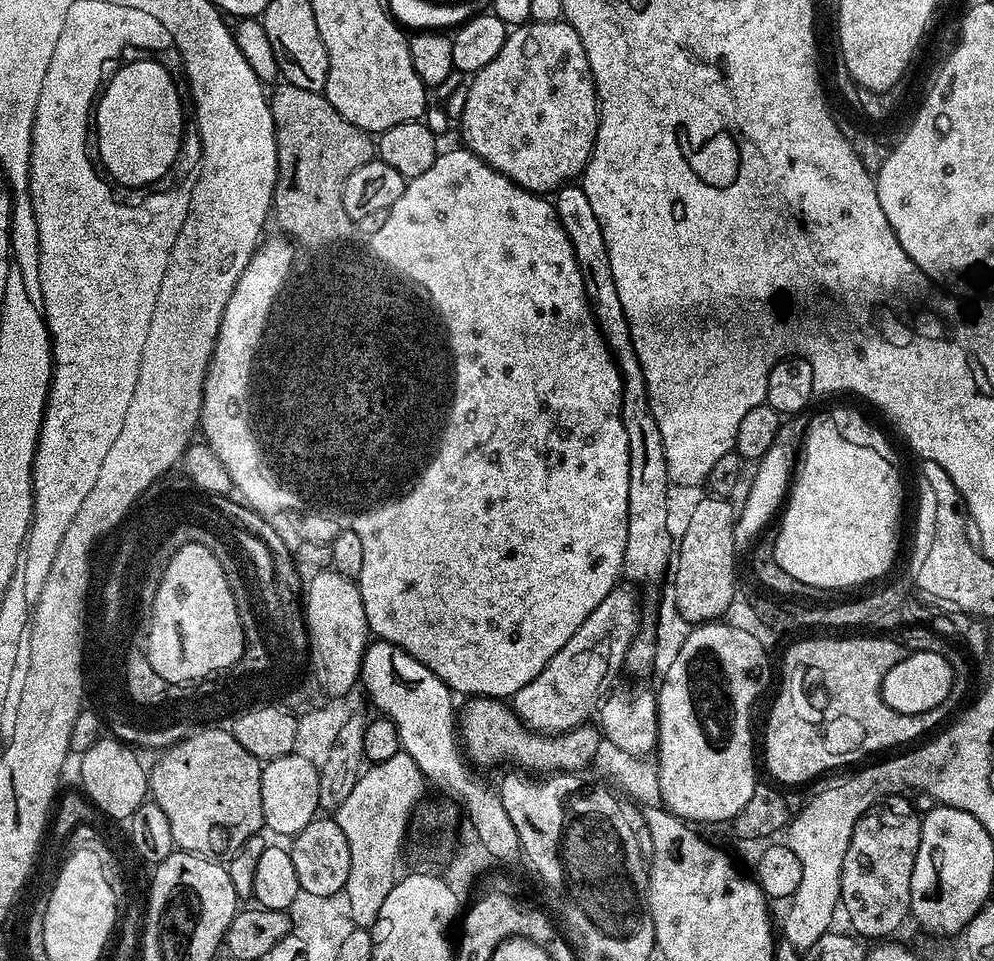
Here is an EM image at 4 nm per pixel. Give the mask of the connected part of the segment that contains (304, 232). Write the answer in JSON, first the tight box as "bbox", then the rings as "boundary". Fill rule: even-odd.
{"bbox":[270,82,377,248],"boundary":[[[280,82],[271,89],[270,103],[278,154],[276,189],[272,195],[274,224],[276,220],[277,226],[285,232],[281,232],[285,237],[291,238],[297,245],[305,244],[308,248],[320,248],[323,244],[346,239],[354,232],[354,221],[344,205],[346,178],[350,178],[358,166],[366,166],[377,155],[373,137],[354,126],[354,122],[346,122],[346,118],[334,110],[323,92],[302,90],[302,86]]]}

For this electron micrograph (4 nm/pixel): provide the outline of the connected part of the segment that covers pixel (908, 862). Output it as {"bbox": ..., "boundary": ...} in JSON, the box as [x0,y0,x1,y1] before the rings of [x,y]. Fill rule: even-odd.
{"bbox":[840,795,921,938],"boundary":[[[907,795],[888,796],[880,800],[854,826],[846,858],[842,862],[840,902],[842,912],[852,923],[857,937],[888,938],[909,919],[910,878],[914,874],[914,858],[918,854],[921,813],[907,800]]]}

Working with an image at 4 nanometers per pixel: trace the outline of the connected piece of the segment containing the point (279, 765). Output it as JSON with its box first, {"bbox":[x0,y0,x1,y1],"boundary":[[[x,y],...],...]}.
{"bbox":[261,756,321,838],"boundary":[[[283,756],[267,761],[261,767],[262,814],[264,828],[291,838],[303,830],[310,821],[317,819],[321,811],[319,804],[319,772],[317,765],[302,756]]]}

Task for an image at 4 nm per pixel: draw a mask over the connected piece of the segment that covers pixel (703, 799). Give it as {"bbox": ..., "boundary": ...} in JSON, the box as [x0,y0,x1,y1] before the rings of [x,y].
{"bbox":[654,623,768,826],"boundary":[[[724,623],[697,624],[689,631],[678,658],[662,675],[656,692],[658,738],[654,764],[660,787],[659,803],[696,826],[735,821],[758,783],[758,760],[752,757],[752,703],[768,676],[768,652],[754,633]]]}

